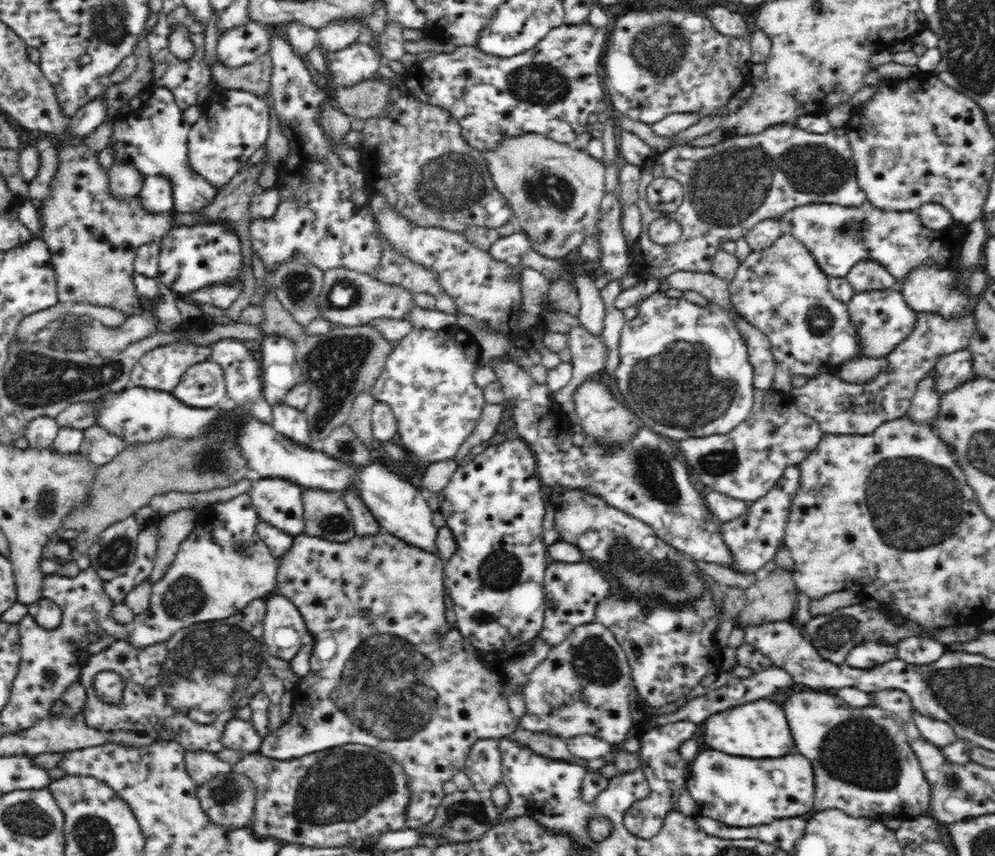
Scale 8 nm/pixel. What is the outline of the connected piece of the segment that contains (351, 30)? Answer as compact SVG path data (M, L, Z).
M334 22L334 24L330 24L330 26L317 31L317 47L322 50L324 49L324 51L330 54L342 52L342 50L346 50L353 43L356 43L359 33L362 30L363 26L361 26L361 22L358 22L358 24Z

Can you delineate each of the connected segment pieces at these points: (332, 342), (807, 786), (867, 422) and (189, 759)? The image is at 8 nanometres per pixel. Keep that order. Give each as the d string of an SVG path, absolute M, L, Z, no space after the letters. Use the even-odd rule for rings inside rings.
M275 290L263 298L263 334L272 337L274 334L286 336L293 340L296 349L296 360L303 382L309 388L310 398L302 413L308 421L308 431L313 444L319 448L328 435L338 427L346 424L350 416L353 400L360 392L370 392L375 380L381 375L387 356L398 340L388 340L375 326L364 325L344 327L332 325L328 334L306 336L305 328L294 320L294 317L282 307L276 299Z
M717 750L700 752L688 772L688 790L699 808L698 814L726 824L726 826L758 826L770 824L778 818L794 818L812 810L815 791L814 772L810 761L800 753L788 753L783 757L730 756Z
M917 312L917 318L913 332L897 344L886 357L888 366L872 380L852 384L835 374L820 373L820 376L809 377L803 386L792 388L792 396L800 410L817 420L826 435L867 435L886 421L904 417L912 404L917 384L929 375L944 355L968 349L976 332L975 315L972 313L946 320L936 313Z
M185 752L185 768L192 777L196 788L206 784L209 780L223 773L231 772L231 764L220 761L214 753L210 752Z

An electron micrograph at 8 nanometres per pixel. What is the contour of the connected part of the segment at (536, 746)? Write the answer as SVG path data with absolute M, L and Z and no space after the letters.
M516 729L505 739L509 742L524 744L531 748L536 754L546 756L556 760L567 760L574 764L582 764L580 759L576 759L570 754L568 745L564 738L556 734L547 734L547 732L532 732L526 729Z

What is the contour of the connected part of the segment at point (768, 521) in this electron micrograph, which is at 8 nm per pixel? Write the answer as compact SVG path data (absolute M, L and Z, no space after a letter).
M796 465L788 466L784 469L782 478L762 499L756 500L754 503L749 503L747 512L744 515L738 516L735 520L722 523L719 527L722 540L727 544L727 548L733 554L733 564L728 568L739 573L757 573L762 574L764 565L774 559L780 542L783 542L785 529L787 528L787 520L789 518L790 506L792 500L799 488L800 469Z

